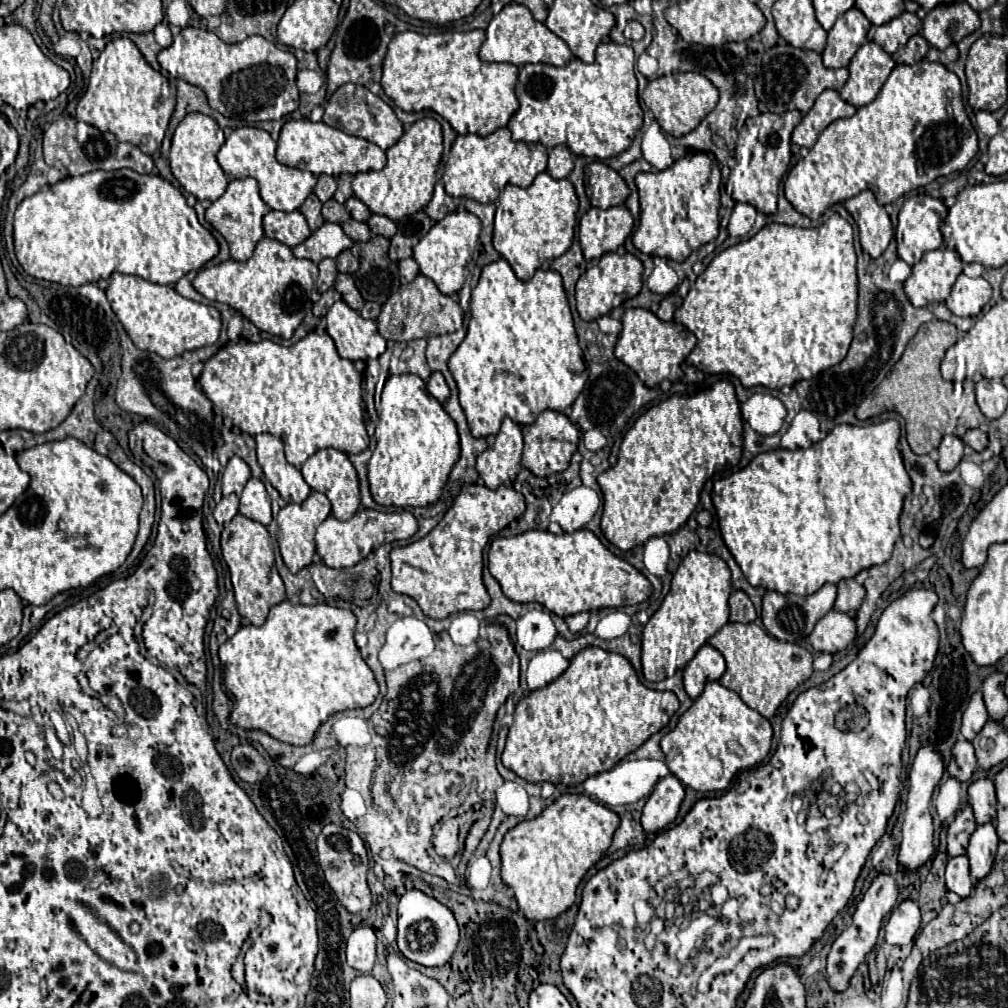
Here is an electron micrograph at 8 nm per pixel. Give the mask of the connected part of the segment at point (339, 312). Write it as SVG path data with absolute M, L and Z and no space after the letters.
M336 301L326 313L326 331L334 339L338 355L348 361L376 359L386 351L376 321L366 321L344 301Z

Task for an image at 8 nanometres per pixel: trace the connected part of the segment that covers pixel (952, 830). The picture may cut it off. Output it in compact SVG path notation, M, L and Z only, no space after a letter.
M966 803L954 817L954 821L948 827L948 855L962 855L966 853L970 835L976 829L976 819L972 813L972 807Z

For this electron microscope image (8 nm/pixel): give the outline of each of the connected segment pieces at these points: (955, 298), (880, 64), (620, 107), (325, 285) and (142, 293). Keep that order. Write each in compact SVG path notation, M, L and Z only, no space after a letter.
M962 273L954 283L950 297L946 299L946 305L958 317L976 317L982 311L982 307L990 301L990 295L992 287L986 279L970 279Z
M862 45L848 65L850 77L840 89L840 97L854 107L872 103L894 67L894 59L880 45Z
M604 41L598 45L596 61L592 65L580 59L572 59L564 67L554 67L544 63L524 65L520 67L520 75L516 83L516 97L520 101L520 107L510 117L508 129L514 141L526 141L526 143L540 141L548 149L556 145L566 145L574 155L608 161L612 157L618 157L622 151L626 151L636 131L642 127L642 109L638 103L636 89L638 89L638 83L634 75L632 47L618 45L612 41Z
M332 259L320 261L318 267L320 267L320 275L318 275L318 281L316 281L316 289L320 293L326 293L328 289L332 289L332 285L336 281L336 275L338 275L338 269L336 269L336 265L334 265Z
M112 273L112 277L108 279L106 295L134 345L138 349L158 353L164 359L172 359L176 355L182 355L184 351L212 345L220 337L220 313L210 305L184 299L170 285L156 285L136 275Z

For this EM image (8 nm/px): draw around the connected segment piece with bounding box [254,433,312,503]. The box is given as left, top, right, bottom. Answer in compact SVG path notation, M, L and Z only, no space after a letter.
M270 433L256 435L254 439L256 439L258 463L266 479L272 483L272 487L280 493L280 497L286 503L302 503L312 489L304 481L300 469L286 463L282 441Z

